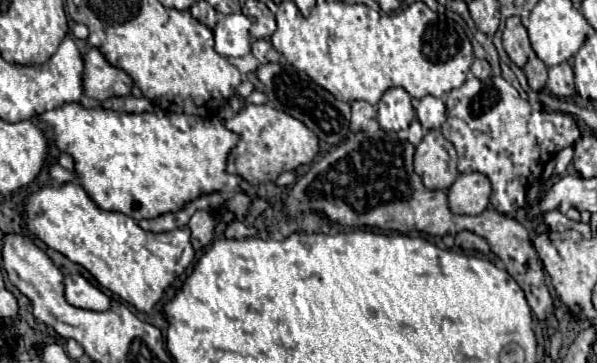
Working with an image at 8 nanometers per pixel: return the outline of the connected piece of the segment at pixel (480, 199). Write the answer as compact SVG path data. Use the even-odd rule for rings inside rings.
M461 173L449 187L449 207L457 215L479 215L489 205L491 183L483 173Z

